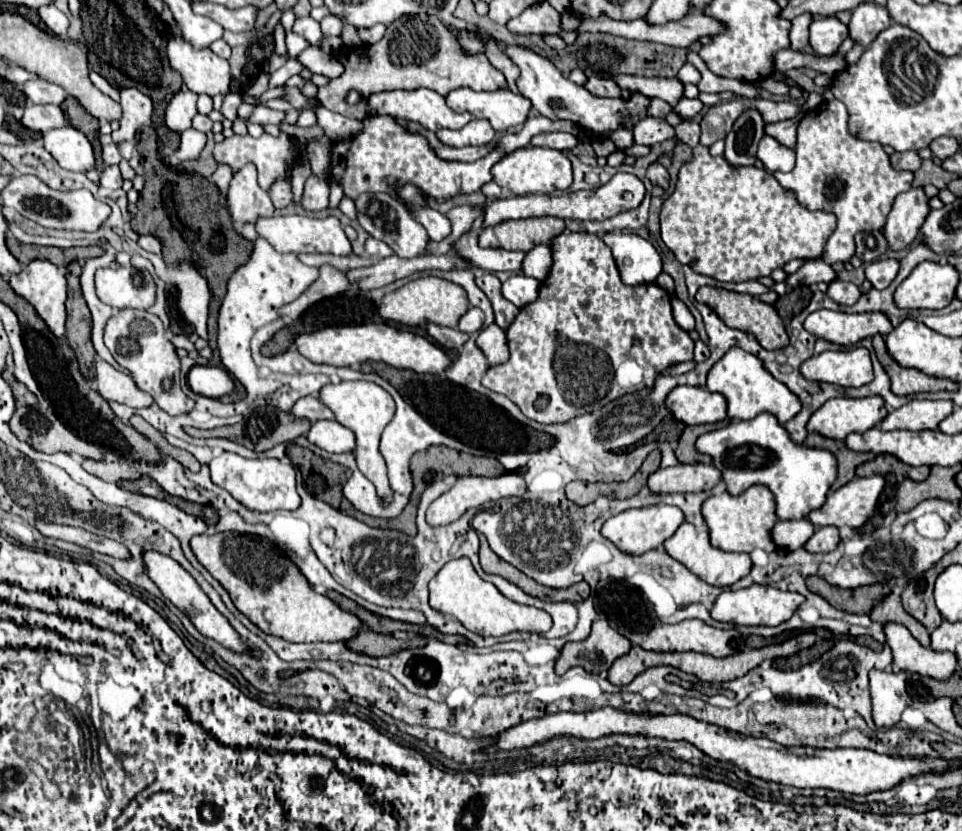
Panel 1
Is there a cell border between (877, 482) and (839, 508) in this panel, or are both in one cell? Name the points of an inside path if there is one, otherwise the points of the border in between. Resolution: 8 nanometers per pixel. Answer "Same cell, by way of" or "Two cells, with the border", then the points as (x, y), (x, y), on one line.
Same cell, by way of (839, 506)

